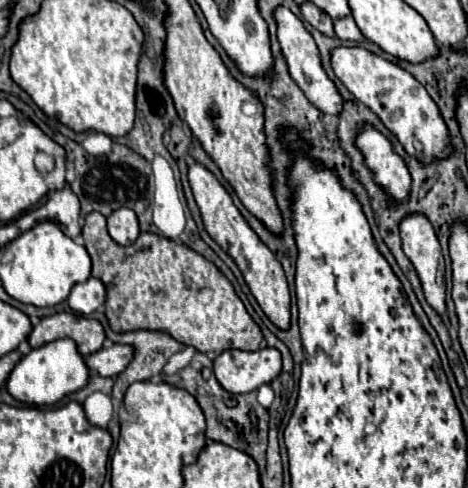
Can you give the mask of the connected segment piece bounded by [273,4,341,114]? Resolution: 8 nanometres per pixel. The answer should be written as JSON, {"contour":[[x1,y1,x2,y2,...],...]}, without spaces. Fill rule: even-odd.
{"contour":[[279,4,273,12,273,18,277,22,277,40,281,46,281,52,287,60,289,66,289,74,291,78,297,82,297,86,303,90,303,94,321,110,327,114,337,114,341,112,341,96,335,88,335,84,327,78,323,66,321,66,321,58,319,58,319,50,315,46,315,40,311,38,311,34,305,30,303,22,283,4]]}

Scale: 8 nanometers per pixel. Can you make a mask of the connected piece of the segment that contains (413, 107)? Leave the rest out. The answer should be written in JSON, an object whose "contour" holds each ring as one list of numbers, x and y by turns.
{"contour":[[359,46,333,48,331,66,335,76,345,84,345,88,381,118,381,122,399,138,399,142,411,156,417,156,423,162,431,162,435,158,451,154,447,126,441,118,437,104,407,70]]}

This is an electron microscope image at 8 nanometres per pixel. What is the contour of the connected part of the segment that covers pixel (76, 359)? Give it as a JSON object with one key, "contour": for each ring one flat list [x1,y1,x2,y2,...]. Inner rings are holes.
{"contour":[[61,338,47,342,39,348,31,348,23,358,15,364,7,378,7,392,25,404,35,404,35,406,47,406,59,402,65,394,77,392,83,388,89,380,89,368,81,354,77,352,77,346,71,338]]}

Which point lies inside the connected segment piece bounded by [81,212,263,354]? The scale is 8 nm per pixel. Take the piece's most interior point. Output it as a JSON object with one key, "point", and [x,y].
{"point":[154,284]}

